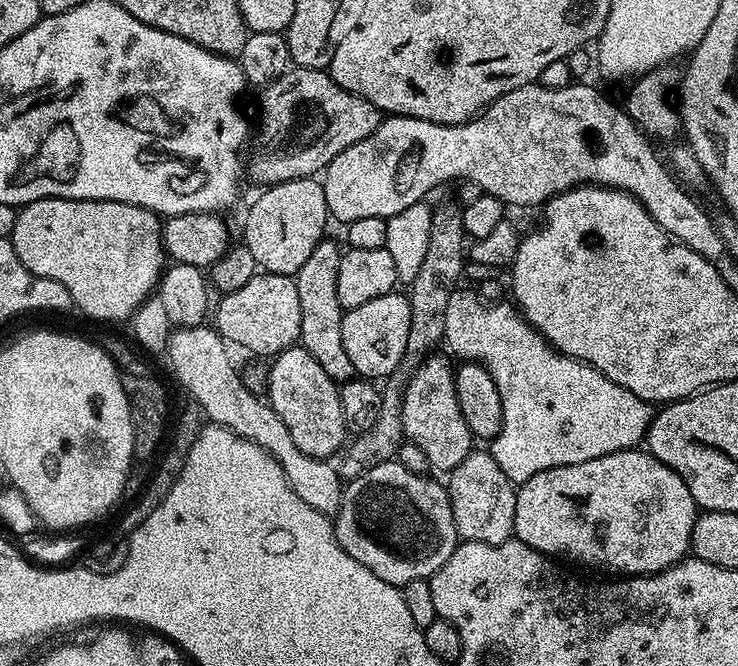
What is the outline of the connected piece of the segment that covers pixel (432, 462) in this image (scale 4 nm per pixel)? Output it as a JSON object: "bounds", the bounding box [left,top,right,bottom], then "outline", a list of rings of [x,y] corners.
{"bounds":[402,354,474,474],"outline":[[[432,354],[414,371],[402,398],[402,426],[405,441],[425,452],[429,469],[451,474],[474,450],[474,437],[462,418],[462,406],[458,406],[453,361],[444,356]]]}

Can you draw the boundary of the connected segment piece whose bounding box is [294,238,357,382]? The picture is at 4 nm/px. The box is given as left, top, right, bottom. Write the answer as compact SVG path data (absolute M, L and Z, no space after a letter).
M325 238L314 246L310 258L306 258L302 270L295 274L296 285L298 286L298 303L302 310L302 326L300 327L299 347L305 348L330 374L330 378L337 382L353 379L357 375L354 370L354 362L346 354L346 346L342 346L342 318L345 309L338 302L338 266L342 248L339 248L331 238Z

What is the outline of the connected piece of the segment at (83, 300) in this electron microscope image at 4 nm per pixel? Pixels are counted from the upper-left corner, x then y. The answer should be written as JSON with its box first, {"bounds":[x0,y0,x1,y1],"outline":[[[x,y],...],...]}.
{"bounds":[10,200,166,321],"outline":[[[35,200],[17,211],[10,239],[26,270],[62,282],[73,305],[92,320],[127,321],[159,285],[166,267],[161,217],[126,202]]]}

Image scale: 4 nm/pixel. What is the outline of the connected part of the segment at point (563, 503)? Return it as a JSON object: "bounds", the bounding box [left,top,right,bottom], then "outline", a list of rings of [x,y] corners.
{"bounds":[514,448,698,578],"outline":[[[627,448],[614,454],[606,454],[602,458],[590,458],[590,462],[578,462],[577,464],[554,466],[550,470],[542,470],[538,474],[534,474],[534,478],[519,485],[516,488],[516,509],[514,510],[516,530],[514,536],[526,546],[543,552],[549,558],[559,558],[561,561],[573,560],[574,563],[585,564],[588,568],[601,568],[602,571],[608,572],[604,574],[619,574],[624,578],[652,576],[655,572],[664,572],[667,568],[673,568],[678,561],[689,555],[692,546],[692,531],[697,515],[698,509],[686,482],[682,482],[682,478],[678,478],[678,474],[674,470],[670,470],[670,466],[658,462],[658,458],[654,458],[652,453],[647,450]]]}

